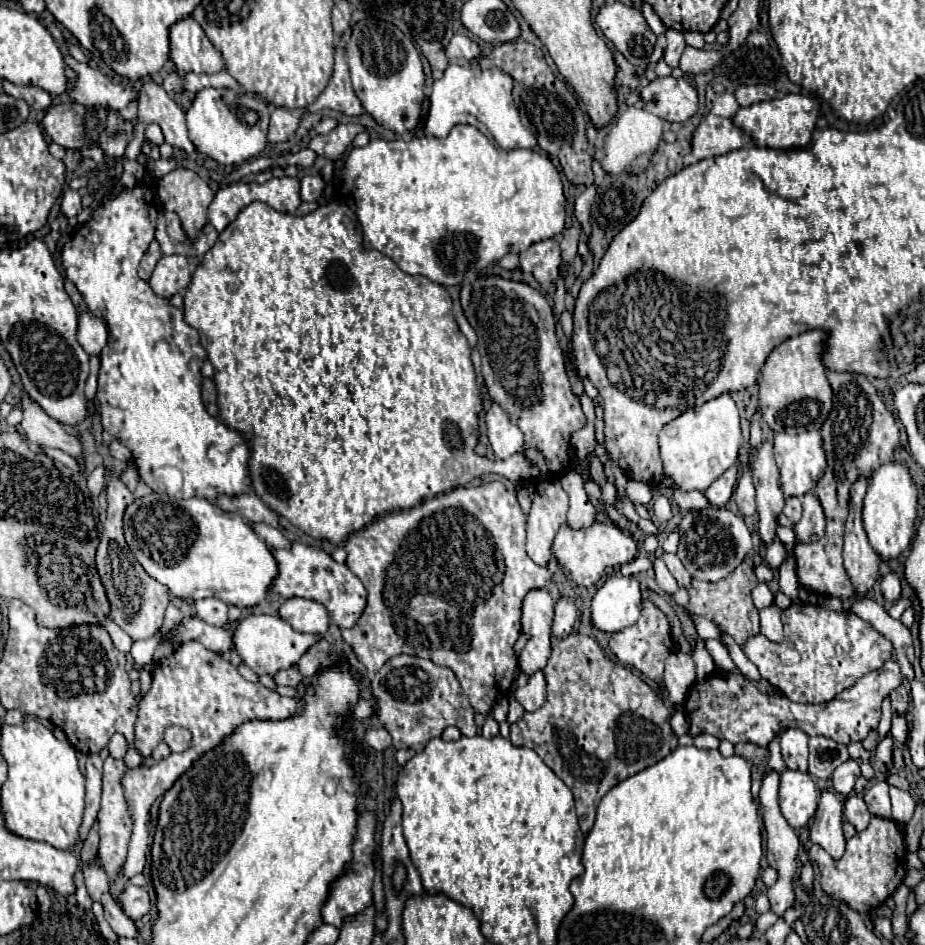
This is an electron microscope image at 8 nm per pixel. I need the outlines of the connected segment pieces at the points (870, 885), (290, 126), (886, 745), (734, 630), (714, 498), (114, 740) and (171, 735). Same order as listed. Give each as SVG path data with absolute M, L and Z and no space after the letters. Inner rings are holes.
M873 816L863 832L857 832L853 838L847 840L847 850L839 860L833 862L833 858L817 844L809 848L809 860L817 868L821 888L825 894L837 900L845 900L849 908L857 910L861 916L867 916L871 910L883 904L903 882L905 876L903 832L893 820Z
M275 108L271 112L271 122L269 122L269 132L267 140L277 144L293 138L295 130L299 126L299 112L287 110L287 108Z
M887 734L887 736L879 742L879 746L877 746L877 750L875 750L877 758L879 758L887 768L891 768L891 752L893 752L893 746L895 746L895 740L891 738L891 734Z
M745 560L737 570L733 570L725 580L719 582L703 582L693 580L689 586L689 604L685 606L691 614L705 616L719 624L727 634L735 638L735 642L741 646L749 636L755 636L759 632L759 610L755 608L751 600L751 590L757 586L757 576L753 570L753 562Z
M733 466L733 468L729 468L721 478L717 478L717 480L703 492L705 498L709 500L709 504L723 508L723 506L729 502L731 494L733 494L735 480L737 480L737 468Z
M113 734L107 748L109 748L109 754L113 758L123 758L125 752L127 752L127 740L121 734Z
M181 726L167 728L163 740L165 740L165 744L171 748L171 752L183 752L183 750L189 748L189 744L191 744L189 730L185 730L185 728L181 728Z

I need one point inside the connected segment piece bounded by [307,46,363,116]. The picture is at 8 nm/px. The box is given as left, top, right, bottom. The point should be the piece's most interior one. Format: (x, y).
(339, 95)

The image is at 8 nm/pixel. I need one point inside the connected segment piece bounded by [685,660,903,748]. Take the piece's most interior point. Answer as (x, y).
(726, 705)

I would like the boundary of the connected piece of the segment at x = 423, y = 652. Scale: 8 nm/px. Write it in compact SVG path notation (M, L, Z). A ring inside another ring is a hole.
M489 482L489 484L479 484L479 486L457 486L449 492L427 498L409 510L389 512L385 516L379 516L375 522L371 522L363 530L353 532L345 542L345 552L347 552L345 564L363 582L363 586L367 590L367 606L365 606L359 622L351 630L343 630L343 638L347 644L353 646L353 652L359 658L359 662L363 662L363 666L369 672L377 672L385 662L389 662L393 656L399 656L399 654L431 658L433 664L447 666L455 672L473 710L487 716L491 712L491 708L509 694L509 688L515 682L517 672L519 672L519 662L517 662L517 654L515 654L513 646L521 634L521 602L529 590L545 588L553 582L553 574L551 574L549 566L535 564L525 552L525 524L527 524L527 516L519 508L515 492L505 488L501 482Z

